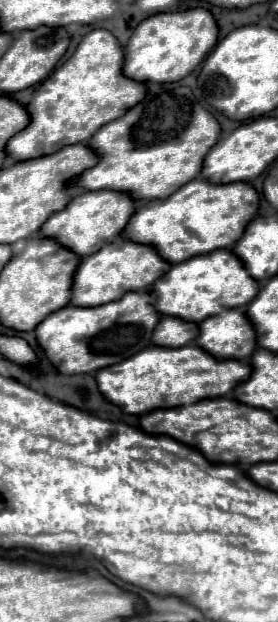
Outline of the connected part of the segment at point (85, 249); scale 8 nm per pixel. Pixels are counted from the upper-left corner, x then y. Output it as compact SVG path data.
M107 189L83 191L77 197L73 197L63 211L53 213L41 227L41 233L45 237L55 237L55 241L67 245L67 249L79 253L81 257L87 257L99 251L109 241L121 237L127 227L127 221L131 219L131 213L135 213L135 199L131 197L131 193Z

